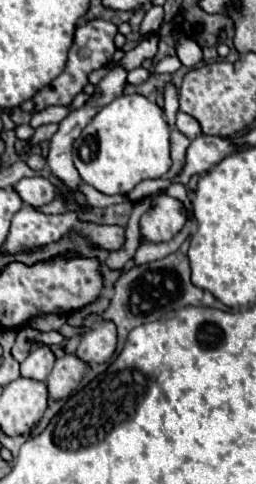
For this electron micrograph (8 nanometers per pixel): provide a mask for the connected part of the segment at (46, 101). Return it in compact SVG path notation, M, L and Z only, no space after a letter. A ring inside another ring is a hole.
M97 19L97 21L89 21L85 25L79 25L75 31L75 41L69 49L69 59L67 59L65 71L33 97L37 103L37 111L41 111L49 105L69 105L73 101L73 97L77 93L81 93L81 89L87 85L87 75L93 69L101 69L113 57L113 37L115 35L117 35L117 27L105 19Z

